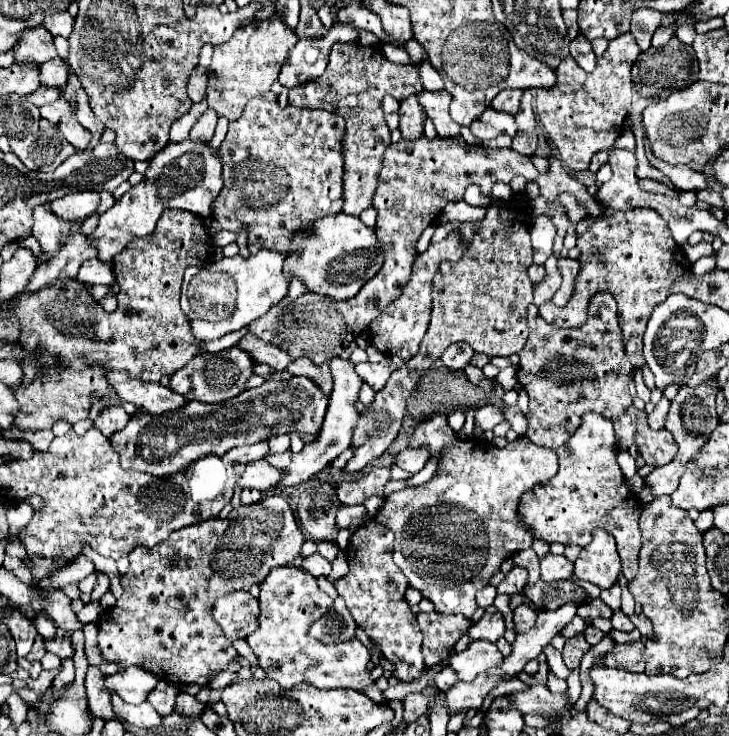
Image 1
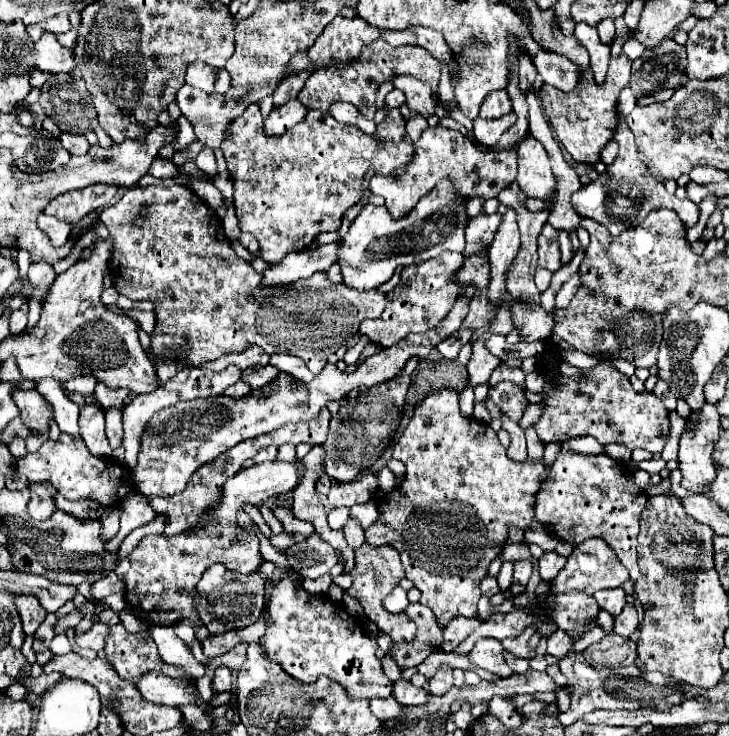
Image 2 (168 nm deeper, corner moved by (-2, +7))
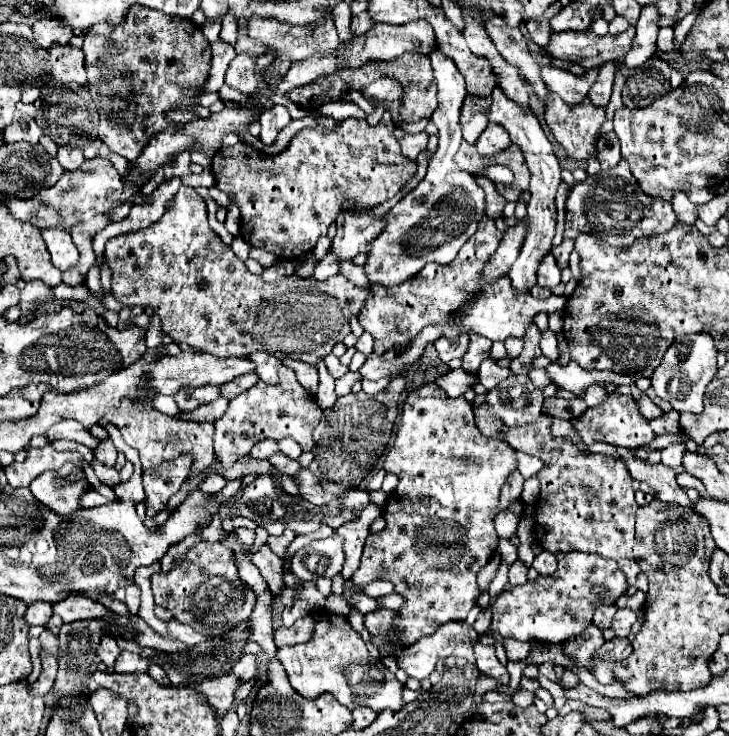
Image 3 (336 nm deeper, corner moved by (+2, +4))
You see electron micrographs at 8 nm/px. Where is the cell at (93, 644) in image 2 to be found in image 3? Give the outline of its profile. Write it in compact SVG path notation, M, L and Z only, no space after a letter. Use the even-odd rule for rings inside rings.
M105 637L105 641L101 641L97 653L99 653L99 657L101 657L101 661L103 661L105 665L113 667L117 655L121 653L121 649L119 649L119 645L117 645L117 641L115 641L113 637Z

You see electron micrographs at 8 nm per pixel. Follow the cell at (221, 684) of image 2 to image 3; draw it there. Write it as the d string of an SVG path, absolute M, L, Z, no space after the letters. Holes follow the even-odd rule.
M245 655L239 663L237 663L237 673L245 679L255 677L257 673L257 657L255 655Z

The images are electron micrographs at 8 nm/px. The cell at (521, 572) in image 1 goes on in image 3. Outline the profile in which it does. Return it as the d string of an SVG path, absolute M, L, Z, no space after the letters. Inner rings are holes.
M515 561L509 569L509 583L515 585L523 585L527 583L527 565L523 561Z

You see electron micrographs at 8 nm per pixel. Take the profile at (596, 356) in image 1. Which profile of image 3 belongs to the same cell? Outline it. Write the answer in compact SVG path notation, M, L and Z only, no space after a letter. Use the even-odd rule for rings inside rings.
M609 395L603 401L603 405L597 407L597 410L601 412L601 415L591 415L592 419L588 418L590 415L583 415L581 418L573 421L577 433L581 435L581 439L587 445L603 441L603 443L621 445L621 447L627 447L627 449L637 449L637 447L649 445L655 439L655 433L649 427L649 421L639 413L635 401L631 399L631 395Z

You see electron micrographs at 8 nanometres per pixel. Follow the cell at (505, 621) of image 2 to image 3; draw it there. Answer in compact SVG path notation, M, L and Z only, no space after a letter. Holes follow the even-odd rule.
M573 551L559 561L555 575L537 577L537 581L527 581L521 587L505 589L497 601L491 603L491 631L517 641L537 639L551 645L561 645L569 637L579 635L589 627L589 621L599 605L613 605L625 591L627 581L615 561Z

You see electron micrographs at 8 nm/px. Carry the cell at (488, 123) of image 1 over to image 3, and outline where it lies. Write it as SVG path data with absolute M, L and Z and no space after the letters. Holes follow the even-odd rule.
M489 123L489 127L483 131L483 135L479 137L479 143L475 143L475 147L483 157L505 151L511 147L509 133L505 133L505 129L501 129L501 125Z

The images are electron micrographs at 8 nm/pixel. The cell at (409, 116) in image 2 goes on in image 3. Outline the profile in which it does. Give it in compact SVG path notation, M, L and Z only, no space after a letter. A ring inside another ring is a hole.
M395 129L395 139L399 141L401 145L401 153L415 161L417 155L427 147L427 141L429 141L429 135L423 131L423 133L405 133L401 129Z

